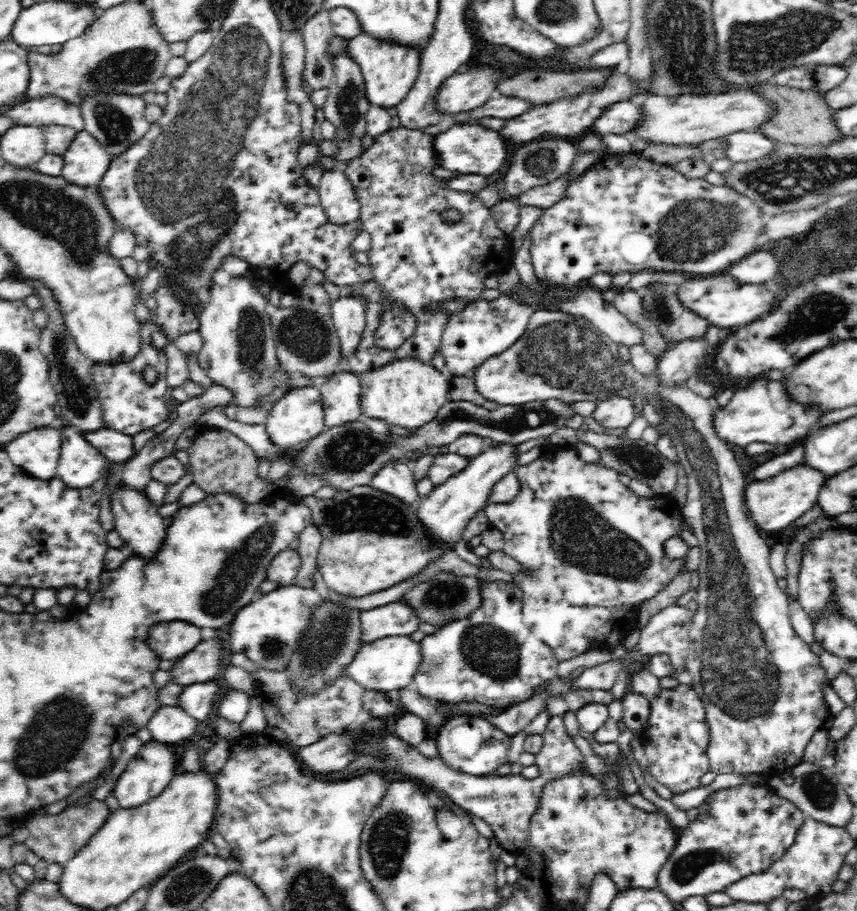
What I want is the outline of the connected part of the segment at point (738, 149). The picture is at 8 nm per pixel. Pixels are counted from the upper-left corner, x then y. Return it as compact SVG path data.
M738 132L722 137L726 150L726 158L732 163L762 160L774 152L774 140L763 133Z

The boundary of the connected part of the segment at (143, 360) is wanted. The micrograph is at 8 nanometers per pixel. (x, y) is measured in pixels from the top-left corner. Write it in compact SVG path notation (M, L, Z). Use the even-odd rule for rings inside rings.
M143 345L142 348L140 348L140 352L138 352L138 356L132 360L132 362L128 362L128 364L114 364L114 366L99 366L98 364L93 364L94 367L94 381L96 381L96 389L98 389L98 397L100 397L100 401L102 401L102 408L104 408L104 421L106 421L106 428L112 429L115 431L120 431L124 434L129 435L135 435L136 433L142 432L146 429L160 429L162 426L164 426L167 421L170 419L170 416L172 414L172 407L169 401L167 401L164 396L166 396L166 388L167 388L167 382L165 381L165 374L167 371L167 358L165 355L165 352L163 349L157 349L154 346L148 347L147 345ZM146 366L152 366L154 370L156 370L156 376L157 379L154 383L148 384L146 381L144 381L144 378L142 377L142 372L144 371L144 368Z

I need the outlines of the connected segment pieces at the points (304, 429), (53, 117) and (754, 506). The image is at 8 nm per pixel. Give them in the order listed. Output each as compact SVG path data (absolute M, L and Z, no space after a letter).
M303 386L302 388L291 389L276 400L268 412L265 425L270 440L282 445L282 447L289 447L314 438L328 427L326 426L324 408L319 386Z
M59 98L24 100L14 106L1 109L1 114L14 124L25 126L66 126L76 132L85 131L85 121L80 105L66 105Z
M802 463L786 467L786 470L781 470L771 477L749 483L745 497L750 519L760 528L762 534L783 532L804 512L808 512L814 506L818 507L818 494L821 494L829 478L830 476L818 470L818 467Z

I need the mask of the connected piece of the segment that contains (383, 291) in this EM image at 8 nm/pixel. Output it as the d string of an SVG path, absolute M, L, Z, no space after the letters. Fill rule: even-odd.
M405 127L390 128L374 137L374 142L363 153L350 160L342 168L348 183L352 185L354 195L359 202L359 224L361 230L370 236L370 250L366 252L369 266L374 271L374 280L363 283L350 294L350 298L361 298L364 309L364 328L360 333L358 344L344 358L353 373L366 374L370 370L382 369L390 362L411 358L422 364L431 363L434 354L441 346L441 340L449 322L450 313L444 309L444 302L461 300L470 304L482 299L486 278L512 268L516 249L513 248L511 236L504 232L492 215L491 208L484 206L477 192L460 192L449 186L449 180L438 178L432 172L440 167L440 157L434 145L436 135L426 134L421 129ZM446 210L458 210L460 220L446 222L442 216ZM384 296L396 299L398 303L408 307L418 322L414 336L411 336L396 350L382 350L373 341L374 330L378 326L377 312L380 299Z

